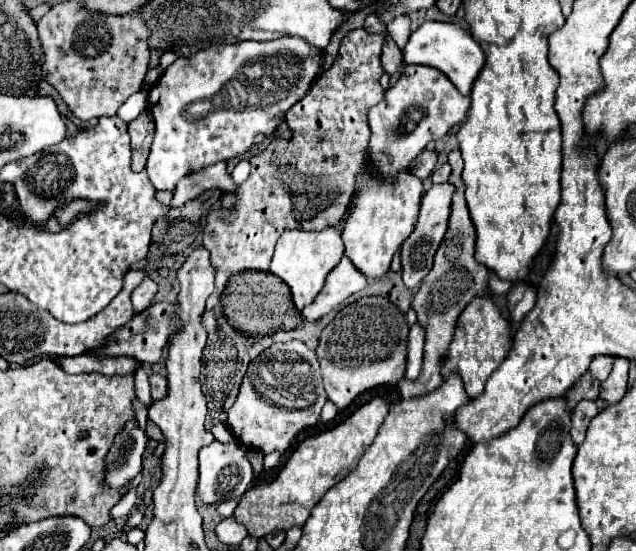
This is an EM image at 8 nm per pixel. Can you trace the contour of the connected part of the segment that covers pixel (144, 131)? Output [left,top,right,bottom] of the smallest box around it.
[128,112,154,172]

